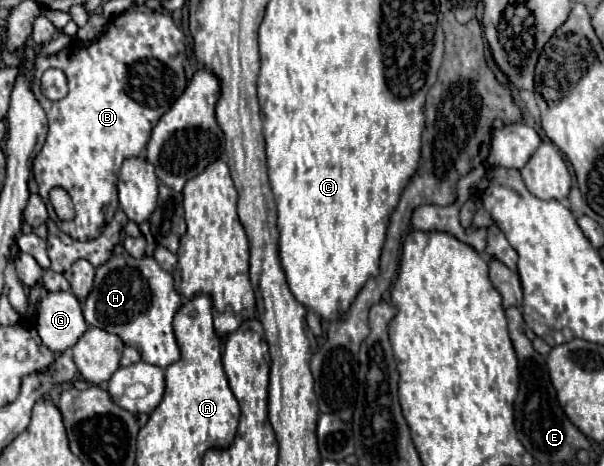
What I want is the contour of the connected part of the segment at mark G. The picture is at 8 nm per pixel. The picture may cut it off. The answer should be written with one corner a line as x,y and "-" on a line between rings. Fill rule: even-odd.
49,292
37,304
37,332
51,352
65,352
85,334
81,304
71,292

